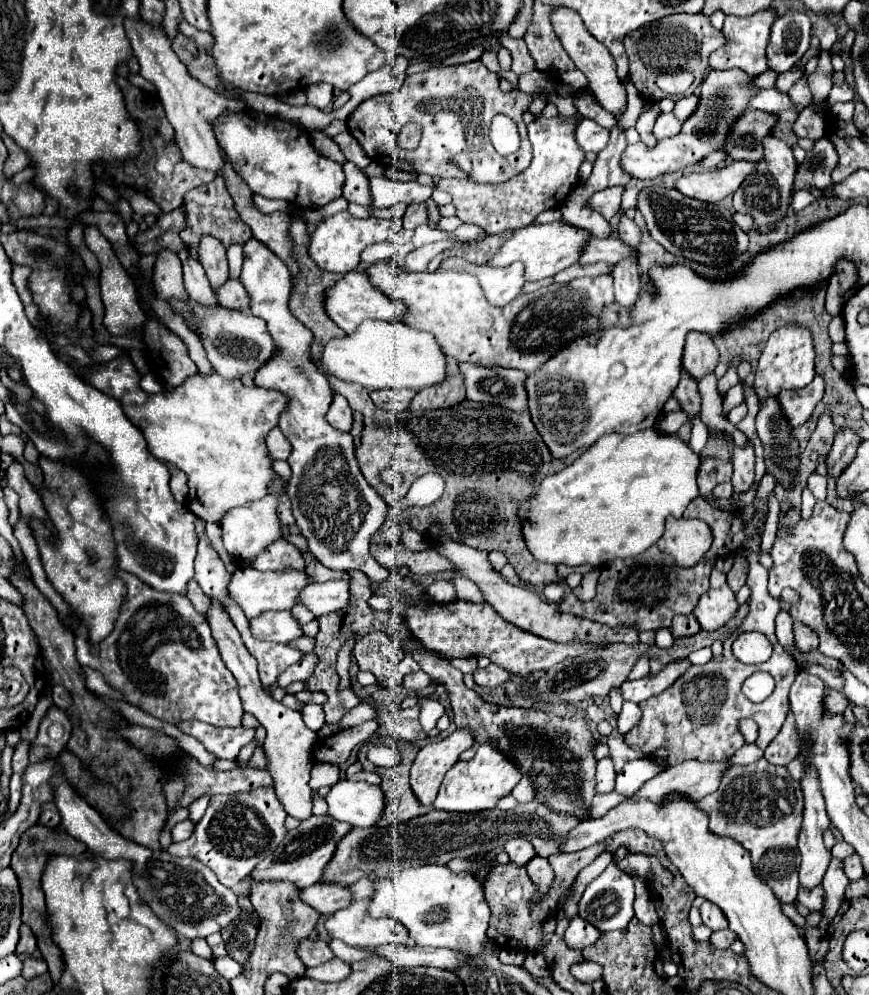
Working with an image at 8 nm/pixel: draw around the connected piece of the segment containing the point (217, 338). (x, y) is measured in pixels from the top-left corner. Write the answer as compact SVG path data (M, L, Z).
M188 301L188 307L194 311L192 321L200 323L202 343L206 347L208 361L226 379L232 379L232 377L240 379L244 373L260 369L260 365L264 365L272 357L274 341L262 319L256 319L242 311L230 311L230 309L222 309L222 307L216 311L202 309L202 307L194 305L192 301Z

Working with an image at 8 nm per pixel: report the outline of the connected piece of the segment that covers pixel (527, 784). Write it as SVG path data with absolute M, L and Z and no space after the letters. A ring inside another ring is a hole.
M530 771L520 779L520 783L514 787L512 791L512 797L518 801L518 805L524 805L528 801L534 801L536 799L536 789L534 789L534 783L530 779Z

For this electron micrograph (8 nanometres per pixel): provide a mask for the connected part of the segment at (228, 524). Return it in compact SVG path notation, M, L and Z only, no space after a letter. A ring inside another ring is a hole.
M272 493L272 495L266 495L264 499L260 499L256 503L234 507L220 521L224 547L226 547L226 551L230 555L234 555L234 559L238 561L240 567L250 567L250 563L254 561L254 557L258 553L262 553L270 543L274 543L274 541L278 541L282 537L282 529L280 529L282 525L280 525L278 513L276 513L278 503L280 503L280 495L282 493Z

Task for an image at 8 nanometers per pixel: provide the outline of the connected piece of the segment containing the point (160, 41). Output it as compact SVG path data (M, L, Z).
M126 19L126 33L130 37L130 45L134 51L134 57L140 63L140 75L154 83L160 95L160 101L166 109L166 117L172 123L174 131L176 131L176 141L178 147L184 155L184 159L188 163L192 163L194 167L202 167L202 169L216 169L218 175L224 159L222 159L222 151L216 139L212 139L212 121L224 113L224 109L232 109L232 97L220 95L216 91L212 91L210 87L202 85L200 81L196 81L186 65L180 61L180 57L172 51L170 47L170 39L166 37L166 33L162 29L154 29L144 21L128 21Z

